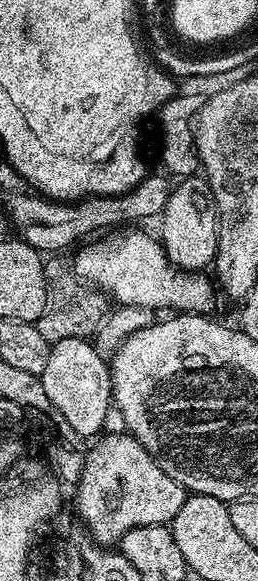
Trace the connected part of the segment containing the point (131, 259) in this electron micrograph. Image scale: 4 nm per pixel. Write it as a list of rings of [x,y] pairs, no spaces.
[[[120,229],[115,233],[105,234],[105,239],[100,239],[97,243],[88,241],[80,248],[74,262],[74,270],[80,276],[83,282],[91,285],[95,290],[103,293],[105,296],[116,298],[117,304],[125,307],[147,307],[157,309],[156,307],[173,307],[171,310],[176,313],[191,313],[194,315],[208,315],[216,307],[216,295],[218,296],[218,287],[211,278],[207,279],[207,274],[197,273],[195,271],[185,271],[168,262],[168,254],[159,238],[147,235],[144,231],[130,231],[134,229]]]

